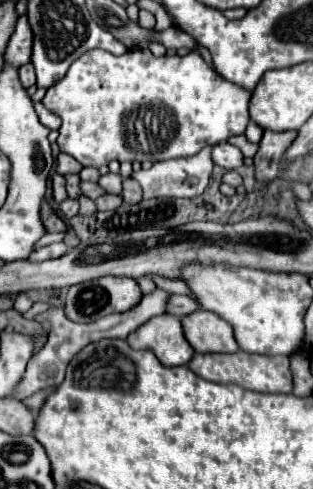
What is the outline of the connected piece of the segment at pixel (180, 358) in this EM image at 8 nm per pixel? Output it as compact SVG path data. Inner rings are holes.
M170 313L146 321L128 335L128 343L134 349L150 349L166 367L188 365L194 357L194 349L184 337L182 321Z

